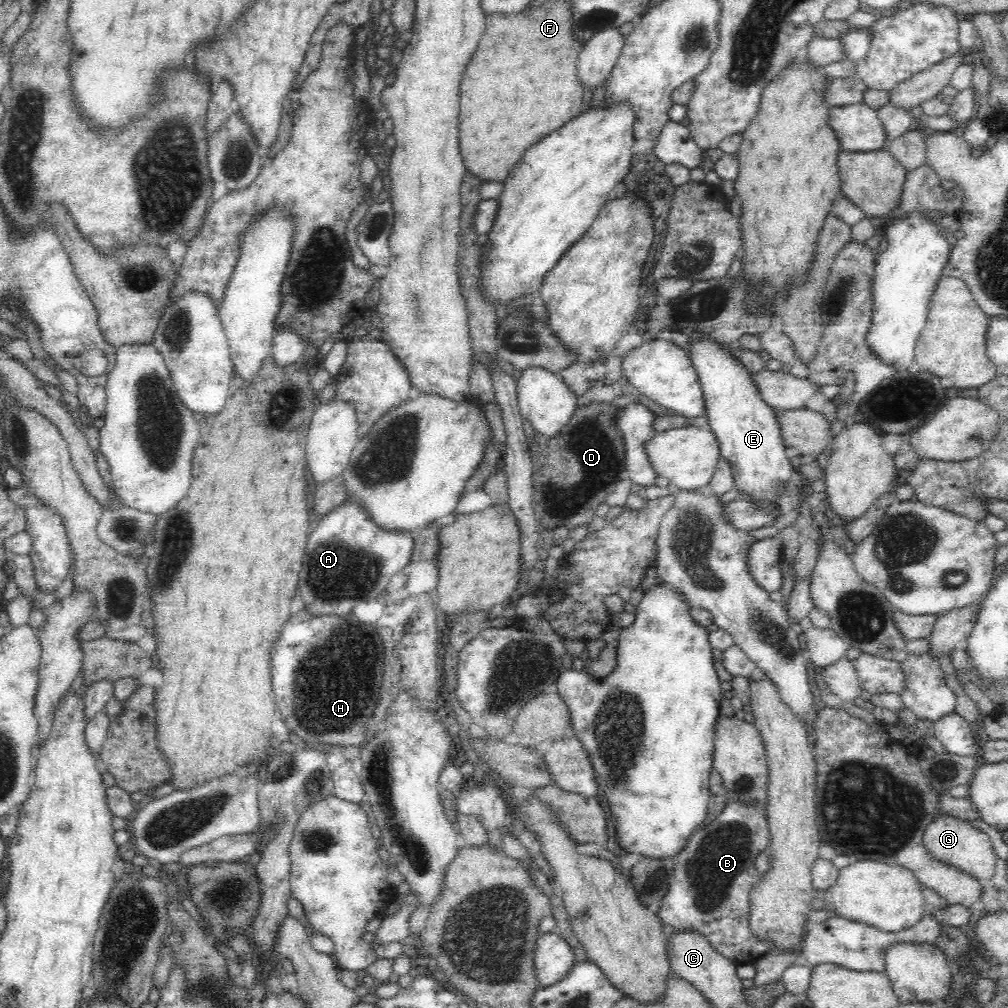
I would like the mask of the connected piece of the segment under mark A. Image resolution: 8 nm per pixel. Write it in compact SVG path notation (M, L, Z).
M347 500L347 502L344 502L344 506L332 510L324 519L320 519L316 529L310 531L308 535L307 546L298 576L298 584L296 586L296 593L298 593L300 600L304 603L303 610L307 610L308 614L312 616L328 616L328 614L330 616L346 616L354 610L354 606L357 606L360 601L381 600L383 597L382 593L388 587L388 582L392 581L392 577L396 576L398 572L403 571L404 568L410 564L413 548L414 535L412 533L392 533L376 527L376 525L368 519L366 512L360 510L360 507L355 502L349 502L349 500Z

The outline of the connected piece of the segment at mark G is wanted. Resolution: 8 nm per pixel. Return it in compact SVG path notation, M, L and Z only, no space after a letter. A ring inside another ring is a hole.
M938 815L928 824L923 834L923 847L934 860L953 866L978 880L991 879L994 876L997 854L990 837L965 823L962 818Z

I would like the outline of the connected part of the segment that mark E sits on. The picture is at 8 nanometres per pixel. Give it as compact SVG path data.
M694 336L690 340L687 352L693 367L696 369L703 392L704 415L707 416L705 427L714 433L719 444L721 458L729 462L731 471L734 472L734 488L738 491L740 498L745 496L745 499L753 502L755 506L771 506L775 510L780 510L780 498L786 493L793 467L784 455L786 446L782 440L774 409L762 400L761 394L758 394L756 387L751 383L751 371L734 360L727 352L724 344Z

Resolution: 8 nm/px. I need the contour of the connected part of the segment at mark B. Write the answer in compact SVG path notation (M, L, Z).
M729 801L716 820L708 822L708 826L692 833L691 840L678 854L673 883L662 898L656 916L664 926L671 926L677 932L691 930L701 934L716 949L718 954L736 965L753 963L758 957L771 950L771 944L758 940L748 926L749 906L748 889L761 873L754 866L754 858L767 848L769 832L766 824L765 810L760 802L742 803Z

